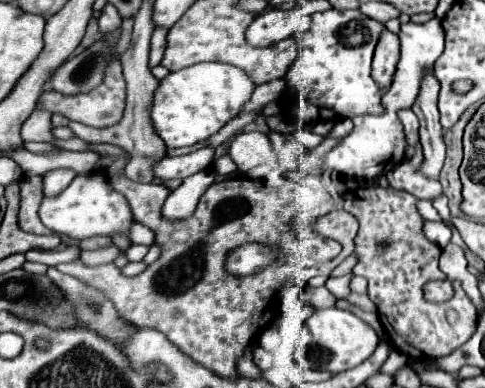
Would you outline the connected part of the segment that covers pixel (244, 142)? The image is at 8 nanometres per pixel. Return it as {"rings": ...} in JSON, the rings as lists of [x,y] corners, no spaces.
{"rings":[[[238,132],[230,142],[230,156],[240,172],[248,172],[250,168],[276,158],[268,136],[262,132]]]}

